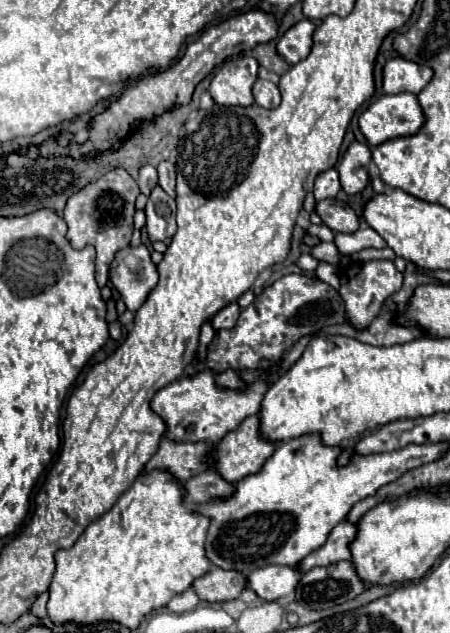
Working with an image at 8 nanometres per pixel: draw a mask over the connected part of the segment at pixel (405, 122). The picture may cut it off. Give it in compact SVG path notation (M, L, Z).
M413 93L383 95L373 101L359 115L359 129L365 139L375 147L387 139L413 135L421 129L425 117Z

